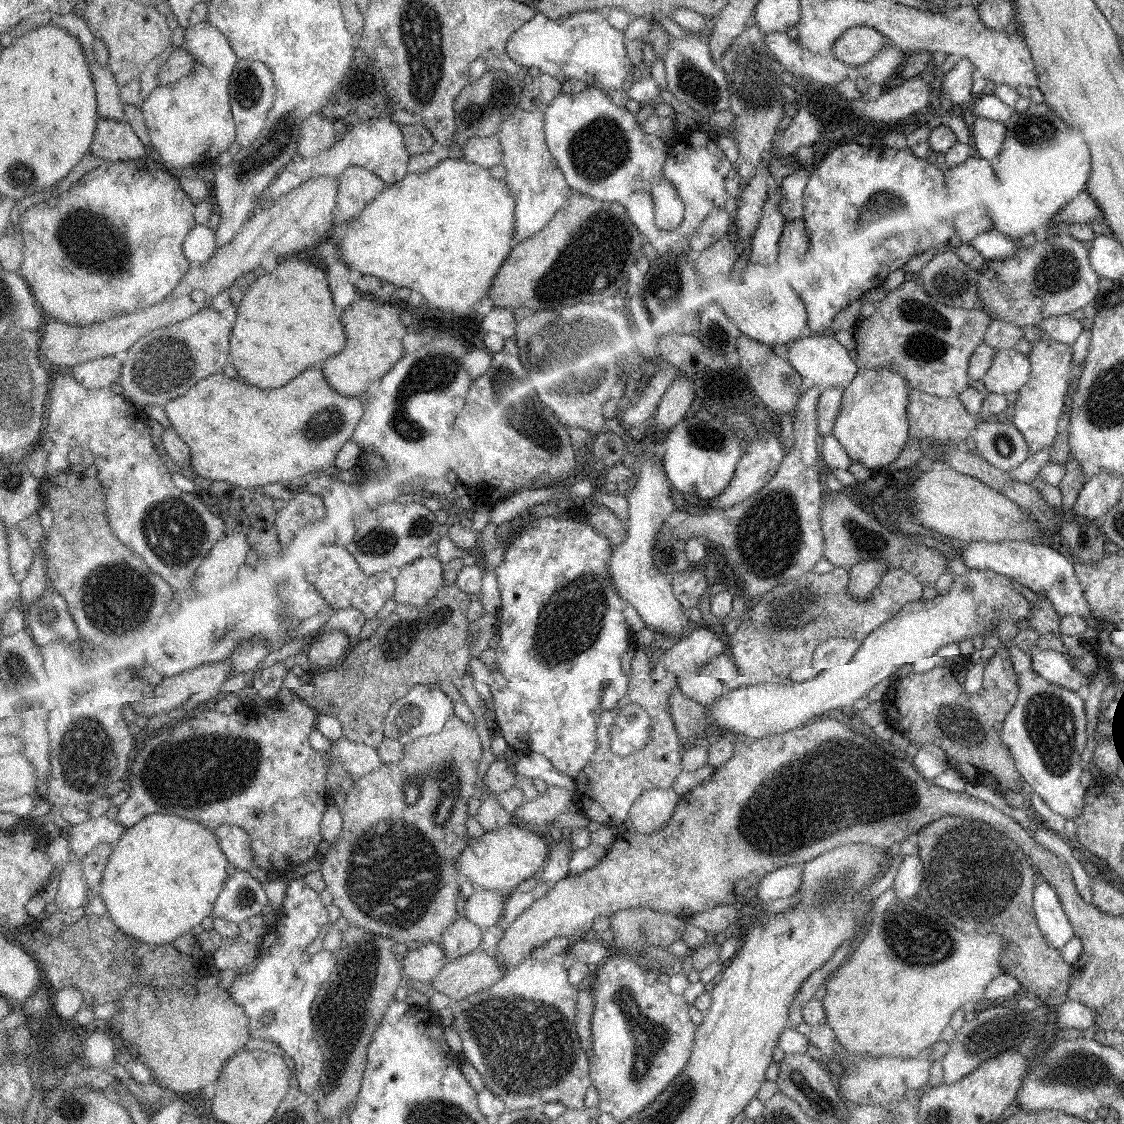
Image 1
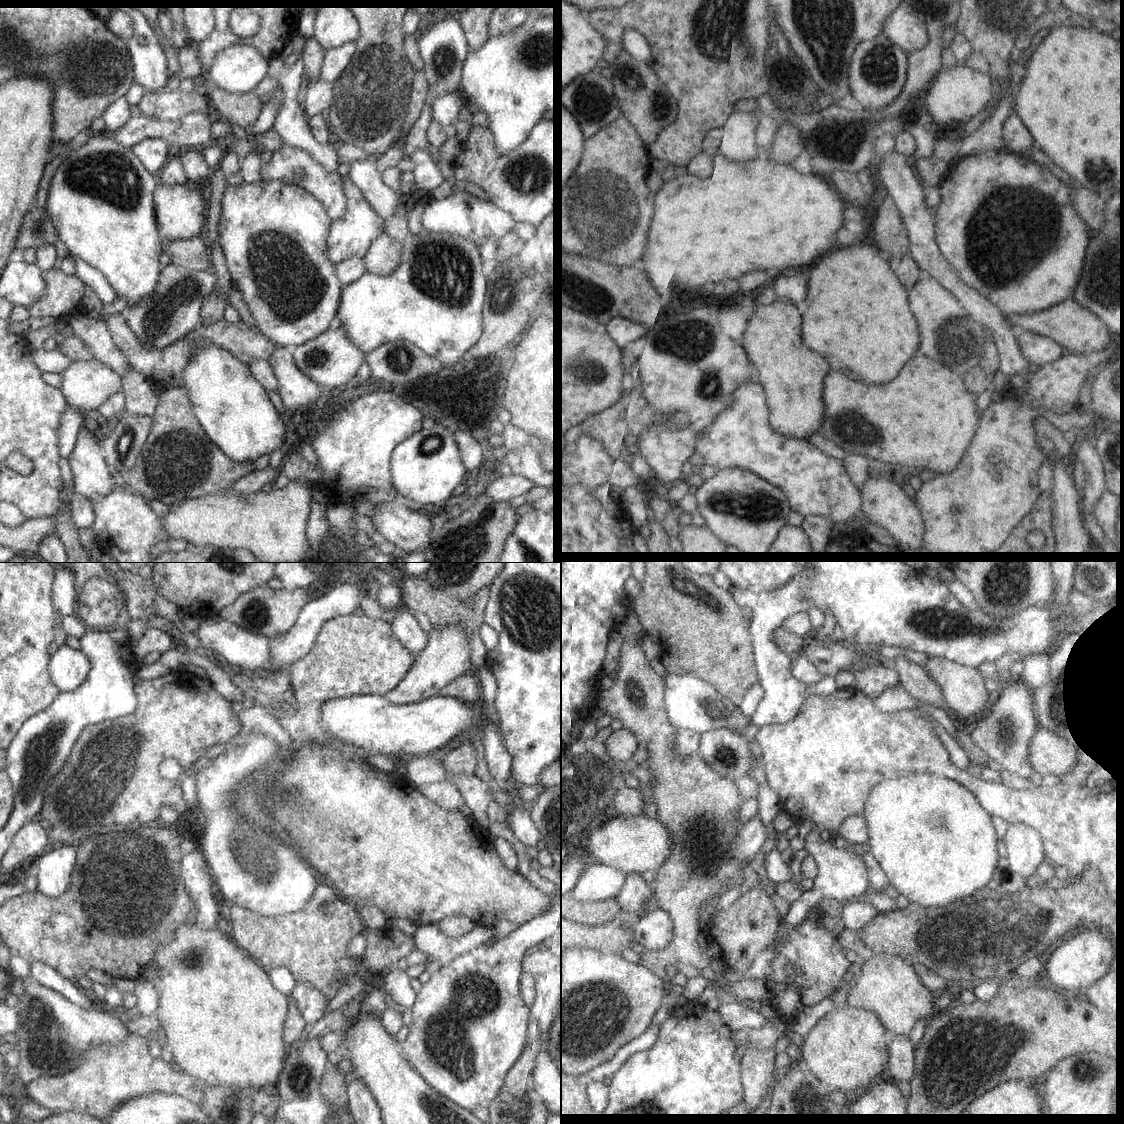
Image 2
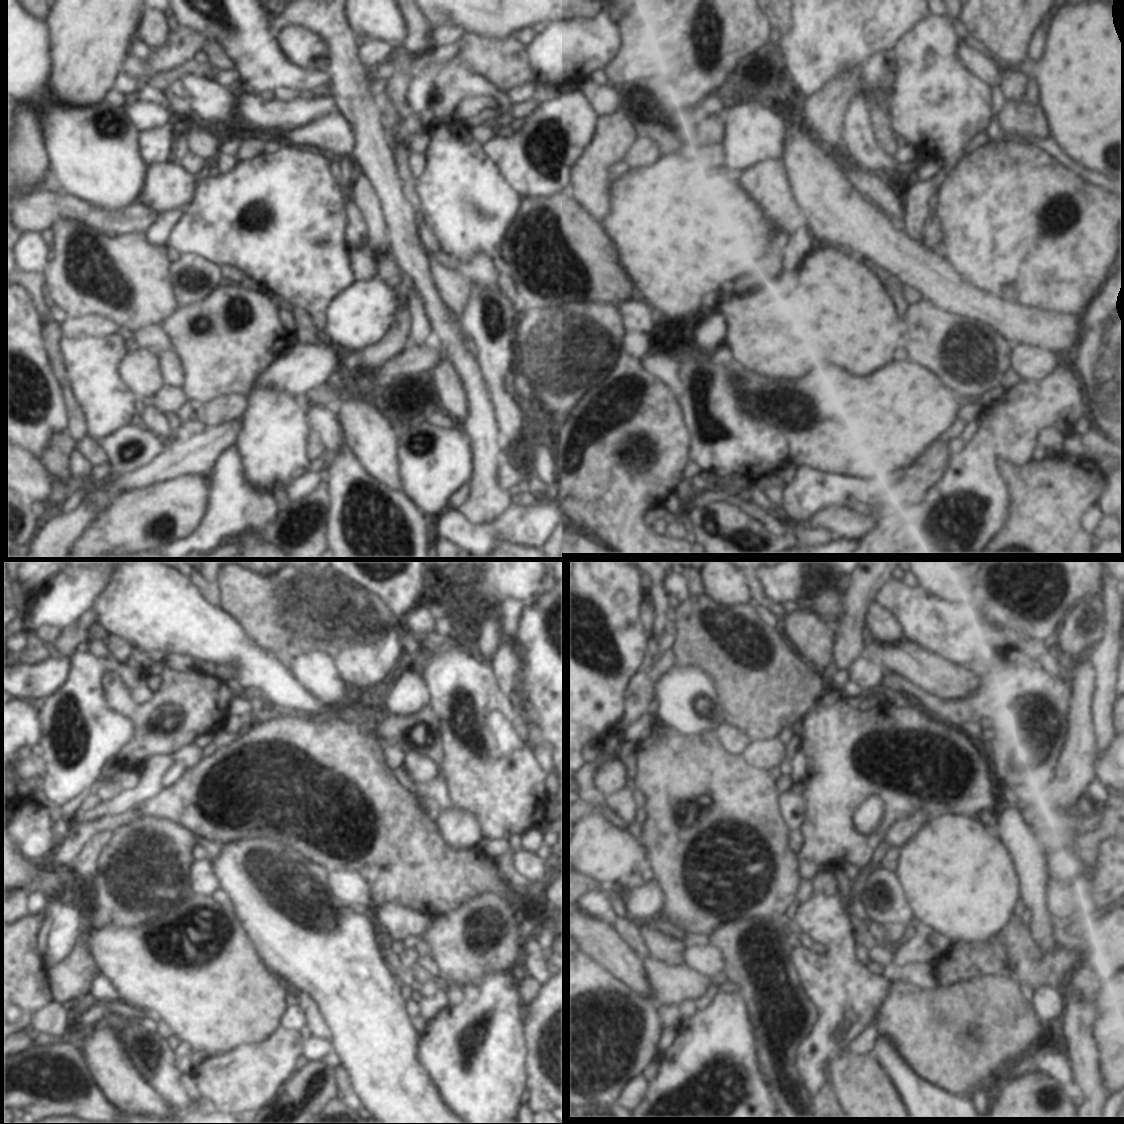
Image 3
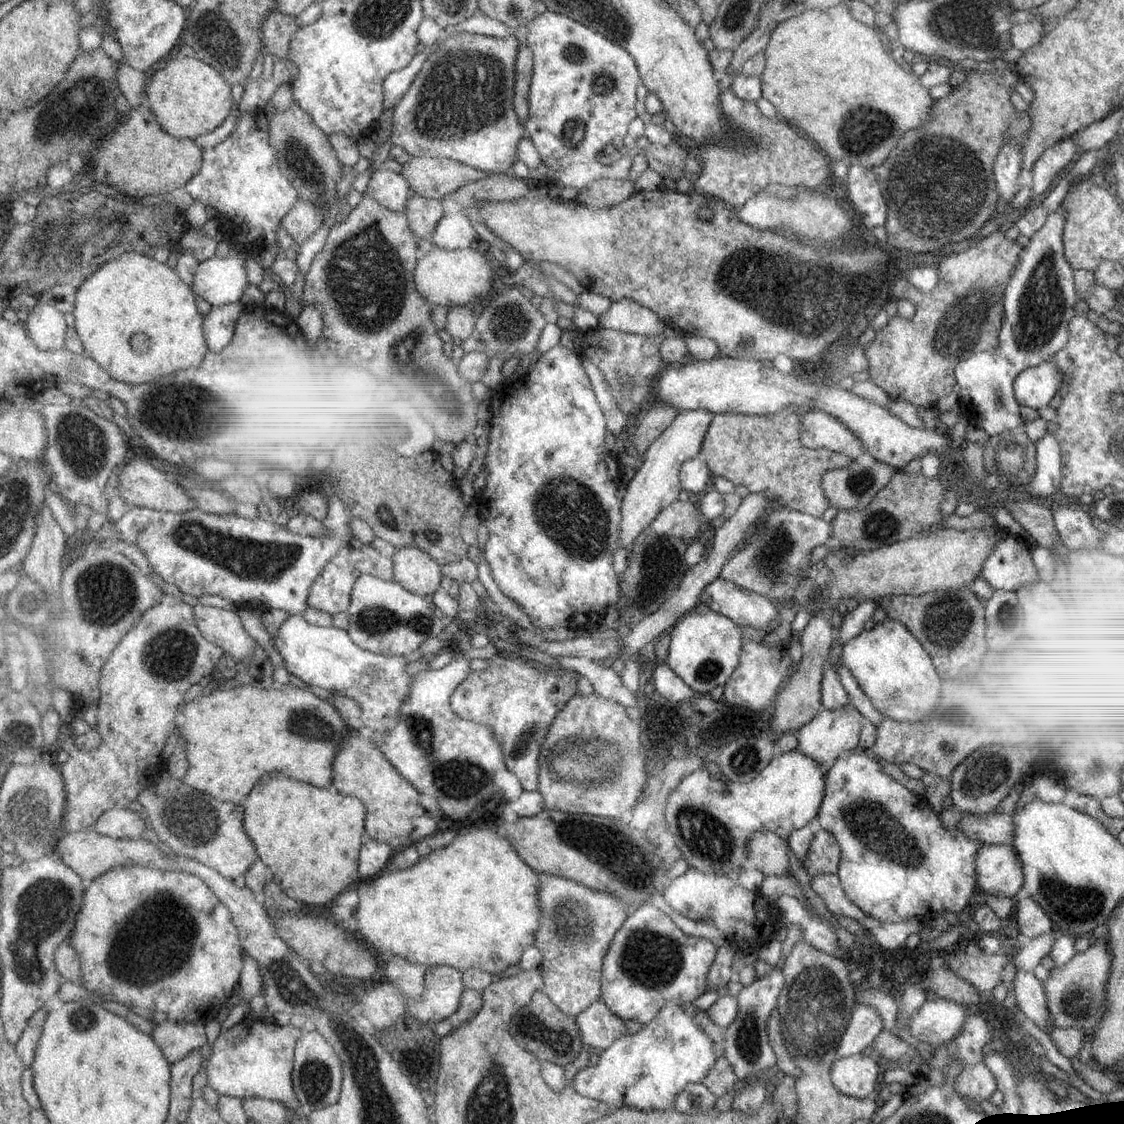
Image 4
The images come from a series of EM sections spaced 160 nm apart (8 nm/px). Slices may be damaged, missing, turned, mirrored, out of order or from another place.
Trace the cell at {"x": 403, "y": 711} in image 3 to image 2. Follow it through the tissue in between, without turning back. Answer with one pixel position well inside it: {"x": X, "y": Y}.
{"x": 446, "y": 656}

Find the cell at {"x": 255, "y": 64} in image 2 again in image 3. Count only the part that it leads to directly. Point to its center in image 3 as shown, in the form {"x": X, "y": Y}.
{"x": 306, "y": 47}

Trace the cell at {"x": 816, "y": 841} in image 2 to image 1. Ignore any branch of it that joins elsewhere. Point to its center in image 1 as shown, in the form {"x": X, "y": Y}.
{"x": 241, "y": 896}

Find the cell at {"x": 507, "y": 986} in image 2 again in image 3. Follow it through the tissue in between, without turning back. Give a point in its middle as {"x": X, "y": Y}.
{"x": 475, "y": 1053}

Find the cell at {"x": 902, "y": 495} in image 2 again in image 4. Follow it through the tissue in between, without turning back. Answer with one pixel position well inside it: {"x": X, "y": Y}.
{"x": 222, "y": 626}

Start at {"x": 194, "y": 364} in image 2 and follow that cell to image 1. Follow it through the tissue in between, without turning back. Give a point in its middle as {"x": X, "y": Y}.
{"x": 872, "y": 426}

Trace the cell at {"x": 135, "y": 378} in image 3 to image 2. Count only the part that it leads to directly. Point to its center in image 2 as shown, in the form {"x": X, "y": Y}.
{"x": 85, "y": 385}

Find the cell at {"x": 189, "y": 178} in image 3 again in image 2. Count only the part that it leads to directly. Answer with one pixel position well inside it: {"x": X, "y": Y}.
{"x": 178, "y": 208}

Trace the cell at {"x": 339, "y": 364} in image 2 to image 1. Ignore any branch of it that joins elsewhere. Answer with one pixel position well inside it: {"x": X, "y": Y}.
{"x": 822, "y": 362}

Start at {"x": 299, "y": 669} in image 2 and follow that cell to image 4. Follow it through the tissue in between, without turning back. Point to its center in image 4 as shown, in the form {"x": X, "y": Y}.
{"x": 763, "y": 451}

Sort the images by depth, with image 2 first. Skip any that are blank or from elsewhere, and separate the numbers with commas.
2, 4, 1, 3

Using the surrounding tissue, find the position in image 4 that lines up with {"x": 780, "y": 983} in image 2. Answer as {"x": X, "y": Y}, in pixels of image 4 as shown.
{"x": 271, "y": 160}

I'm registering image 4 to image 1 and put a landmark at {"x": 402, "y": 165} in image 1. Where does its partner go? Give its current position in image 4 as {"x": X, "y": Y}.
{"x": 452, "y": 978}

